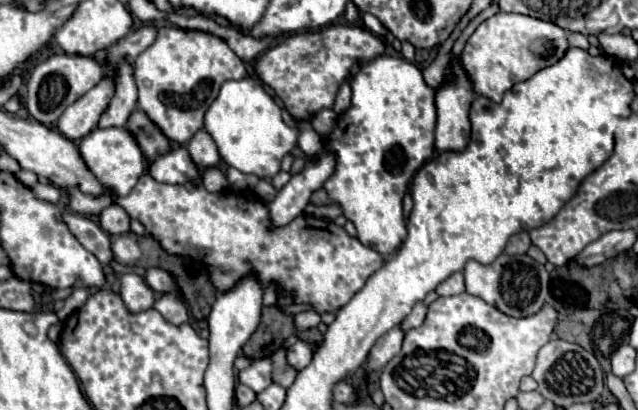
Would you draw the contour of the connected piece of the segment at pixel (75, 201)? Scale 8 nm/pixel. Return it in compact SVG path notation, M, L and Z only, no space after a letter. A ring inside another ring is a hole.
M73 188L71 194L69 194L69 208L73 212L79 212L79 214L93 214L93 216L97 216L99 210L103 210L107 206L111 206L109 192L105 192L99 198L95 198L95 196L87 196L81 190Z

